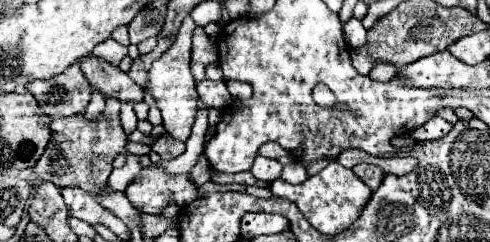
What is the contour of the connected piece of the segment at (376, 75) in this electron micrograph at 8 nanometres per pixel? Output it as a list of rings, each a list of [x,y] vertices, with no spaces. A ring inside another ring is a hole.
[[[377,63],[375,67],[373,67],[373,71],[369,73],[369,77],[373,79],[373,81],[391,81],[393,77],[395,77],[395,67],[393,65],[389,65],[389,63]]]

